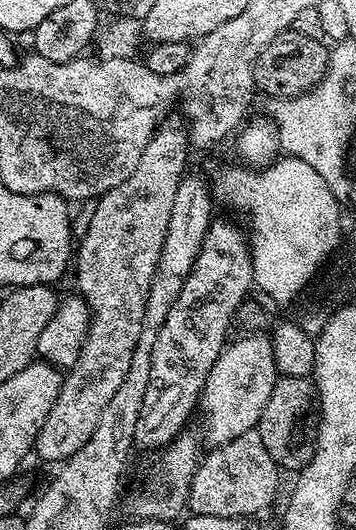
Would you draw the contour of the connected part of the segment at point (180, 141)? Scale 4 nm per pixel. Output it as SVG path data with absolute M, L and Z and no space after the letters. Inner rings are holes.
M166 117L149 139L143 156L139 156L139 164L135 164L135 172L123 184L96 199L91 224L76 243L76 293L84 298L91 311L89 335L85 337L79 360L62 377L59 396L51 412L47 412L43 428L39 428L35 454L45 462L64 464L91 440L100 414L107 409L119 384L123 384L123 376L127 376L131 352L135 352L143 328L147 292L151 292L159 252L163 252L175 192L179 192L181 179L187 173L185 165L191 151L186 119L173 117Z

